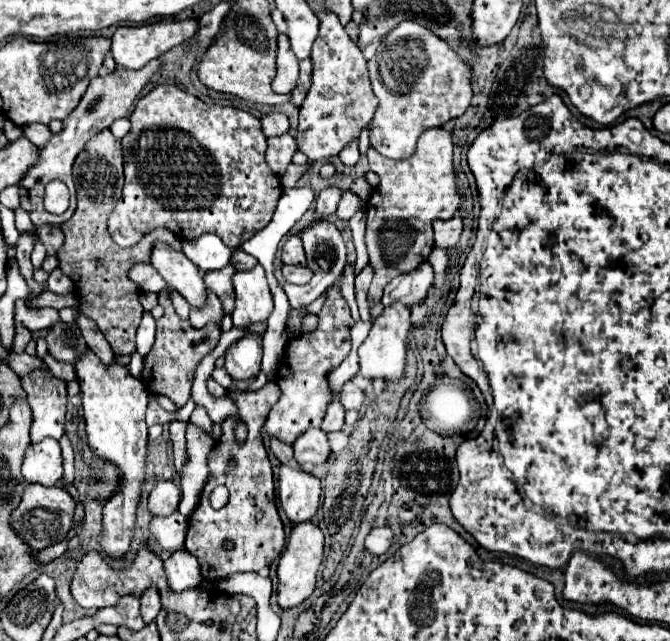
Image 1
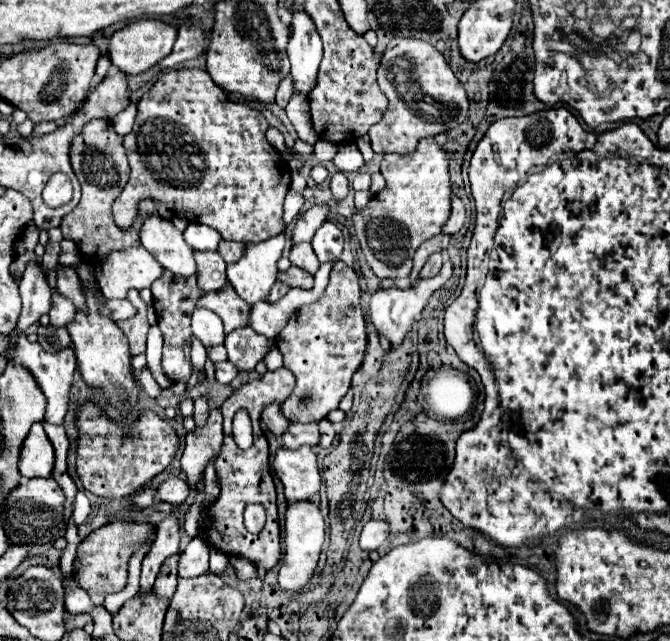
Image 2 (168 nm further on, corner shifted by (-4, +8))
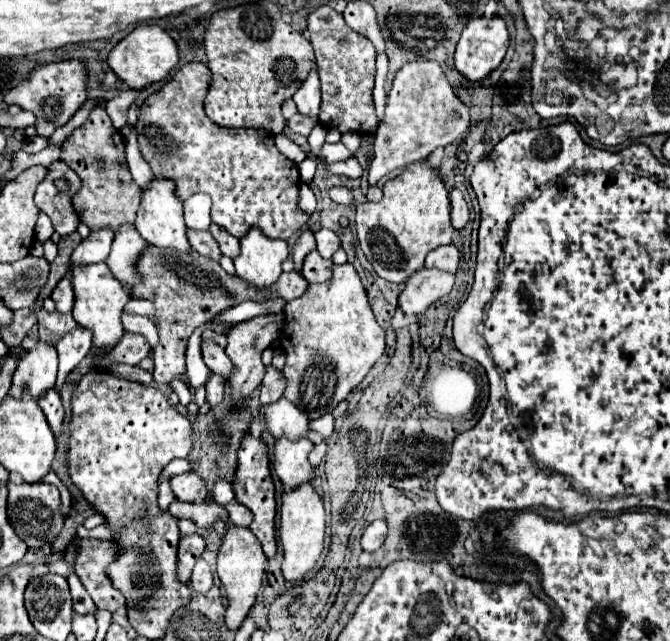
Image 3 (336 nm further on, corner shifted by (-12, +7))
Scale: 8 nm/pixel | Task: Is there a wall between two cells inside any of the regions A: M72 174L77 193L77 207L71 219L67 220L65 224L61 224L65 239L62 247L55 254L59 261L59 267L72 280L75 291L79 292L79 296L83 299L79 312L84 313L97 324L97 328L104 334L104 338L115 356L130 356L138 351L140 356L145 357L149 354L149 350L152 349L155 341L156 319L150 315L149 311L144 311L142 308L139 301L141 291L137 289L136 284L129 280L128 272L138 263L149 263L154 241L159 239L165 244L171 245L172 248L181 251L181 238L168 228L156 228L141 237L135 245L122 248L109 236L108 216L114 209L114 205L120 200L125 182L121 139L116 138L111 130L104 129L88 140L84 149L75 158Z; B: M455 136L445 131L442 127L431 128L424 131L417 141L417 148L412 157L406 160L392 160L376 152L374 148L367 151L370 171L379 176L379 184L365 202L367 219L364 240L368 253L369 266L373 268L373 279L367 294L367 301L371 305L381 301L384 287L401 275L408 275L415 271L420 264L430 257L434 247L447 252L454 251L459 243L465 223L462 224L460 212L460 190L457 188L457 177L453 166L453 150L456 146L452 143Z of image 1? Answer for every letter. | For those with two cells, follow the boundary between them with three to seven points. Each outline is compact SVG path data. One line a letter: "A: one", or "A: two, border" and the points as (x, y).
A: two, border (144, 311), (137, 326), (134, 339), (137, 350)
B: two, border (459, 212), (454, 213), (447, 219), (438, 219), (432, 225), (435, 246)

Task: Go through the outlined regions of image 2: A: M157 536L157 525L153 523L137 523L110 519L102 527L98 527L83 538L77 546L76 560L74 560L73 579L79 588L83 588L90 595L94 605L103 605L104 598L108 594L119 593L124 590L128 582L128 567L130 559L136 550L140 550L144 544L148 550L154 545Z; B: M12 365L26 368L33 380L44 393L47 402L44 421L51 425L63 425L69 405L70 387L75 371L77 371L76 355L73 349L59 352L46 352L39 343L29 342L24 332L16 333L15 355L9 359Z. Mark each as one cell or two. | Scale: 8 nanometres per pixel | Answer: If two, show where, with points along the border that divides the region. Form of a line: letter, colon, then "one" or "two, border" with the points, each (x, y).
A: one
B: one

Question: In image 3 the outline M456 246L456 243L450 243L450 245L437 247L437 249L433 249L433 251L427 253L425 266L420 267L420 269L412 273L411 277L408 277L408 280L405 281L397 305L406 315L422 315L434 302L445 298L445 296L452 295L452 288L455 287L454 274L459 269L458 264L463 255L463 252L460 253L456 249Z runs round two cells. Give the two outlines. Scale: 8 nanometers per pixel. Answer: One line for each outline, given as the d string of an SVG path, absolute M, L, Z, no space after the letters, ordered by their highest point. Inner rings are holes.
M450 243L450 245L437 247L437 249L427 253L425 267L437 268L455 274L456 270L459 269L458 264L463 255L463 252L460 253L456 246L456 243Z
M420 267L405 281L398 308L406 315L422 315L434 302L452 295L455 275L437 268Z

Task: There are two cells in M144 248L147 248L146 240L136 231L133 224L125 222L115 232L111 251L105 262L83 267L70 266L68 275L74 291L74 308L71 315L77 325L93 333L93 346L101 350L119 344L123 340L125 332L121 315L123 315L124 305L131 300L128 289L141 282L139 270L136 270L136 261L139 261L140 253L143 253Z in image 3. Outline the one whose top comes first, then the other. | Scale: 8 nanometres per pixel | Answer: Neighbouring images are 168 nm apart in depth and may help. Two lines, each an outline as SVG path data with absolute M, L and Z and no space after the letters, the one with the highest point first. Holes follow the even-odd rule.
M125 222L120 225L115 232L114 242L105 263L108 264L113 277L127 289L141 282L139 270L136 270L136 261L139 261L144 248L147 248L147 242L133 224Z
M105 262L84 265L83 267L70 266L69 274L74 291L74 308L71 315L81 328L89 329L93 333L93 346L101 350L119 344L123 340L124 326L121 315L123 308L131 300L131 294L126 286L122 286Z

